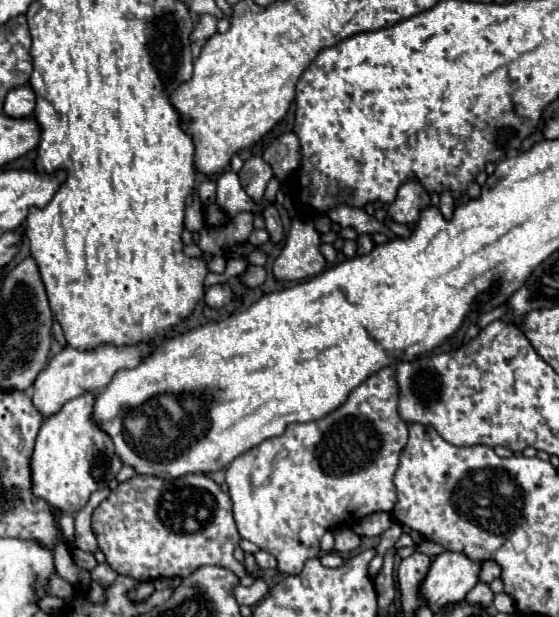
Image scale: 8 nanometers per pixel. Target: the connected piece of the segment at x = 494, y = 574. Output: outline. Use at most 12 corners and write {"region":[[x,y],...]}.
{"region":[[483,561],[481,583],[491,583],[501,575],[495,561]]}

